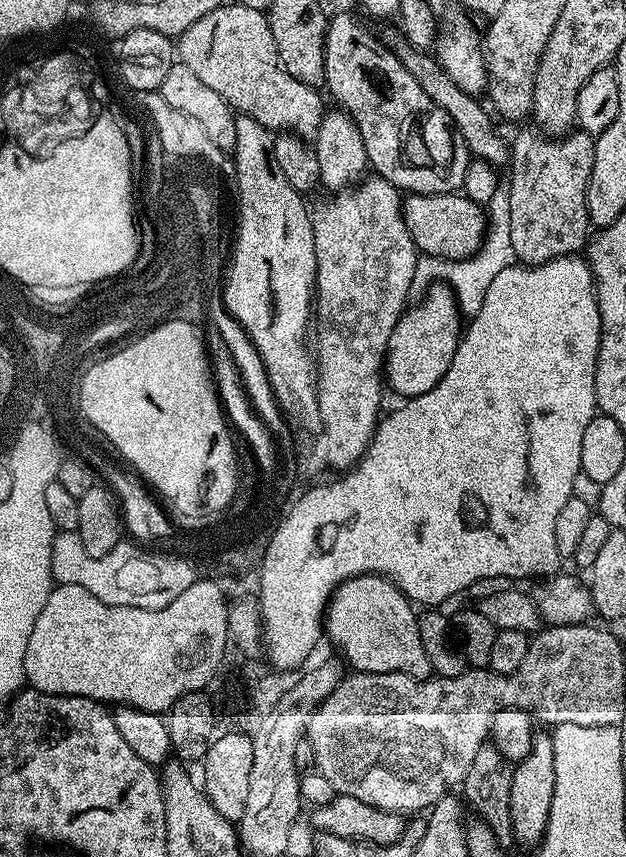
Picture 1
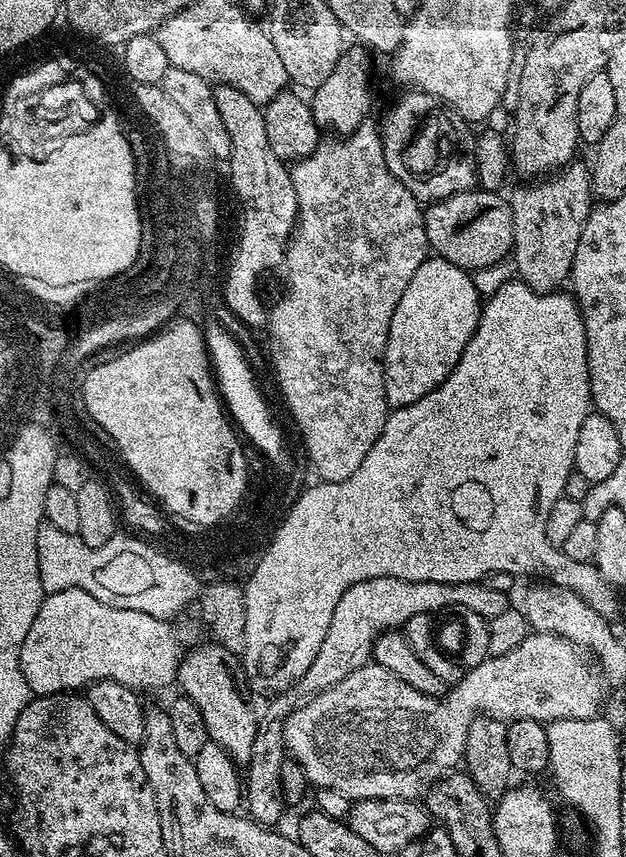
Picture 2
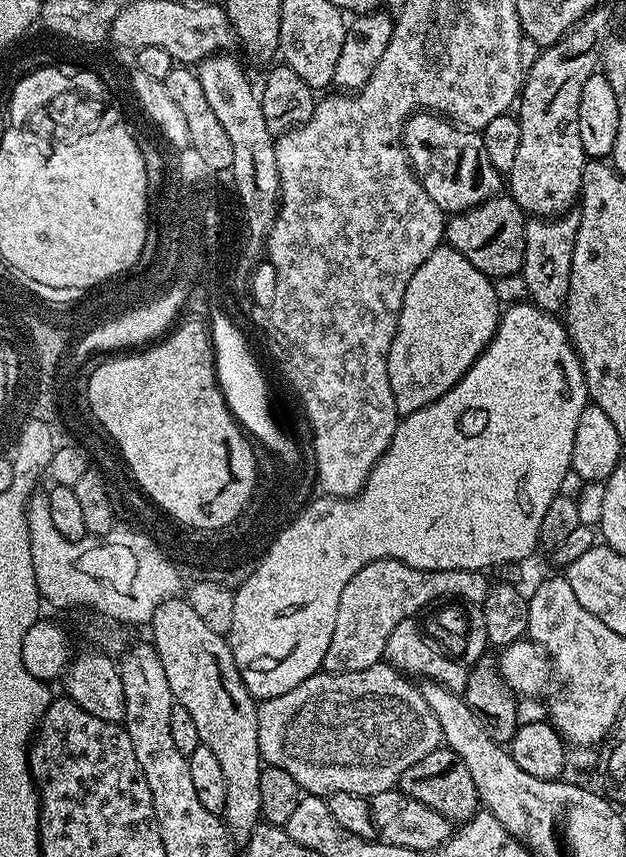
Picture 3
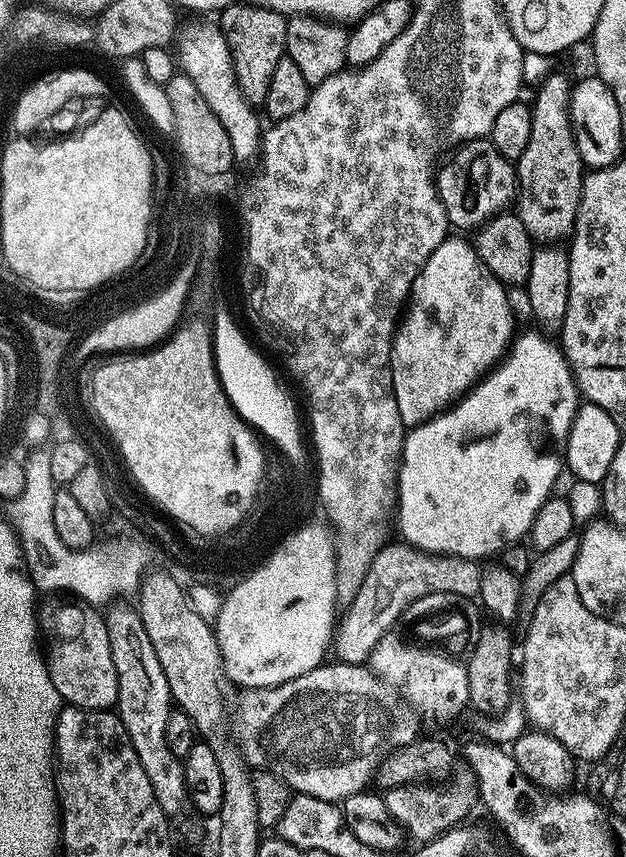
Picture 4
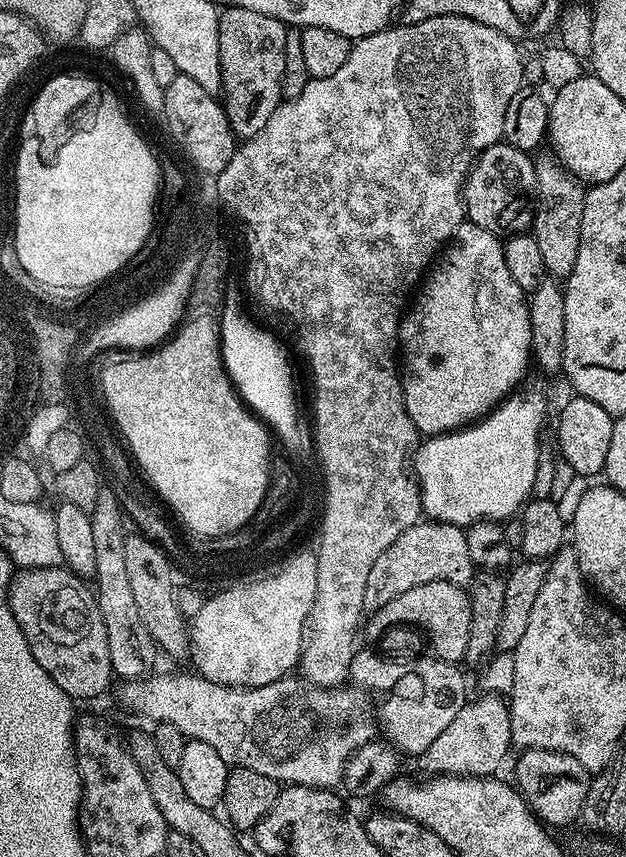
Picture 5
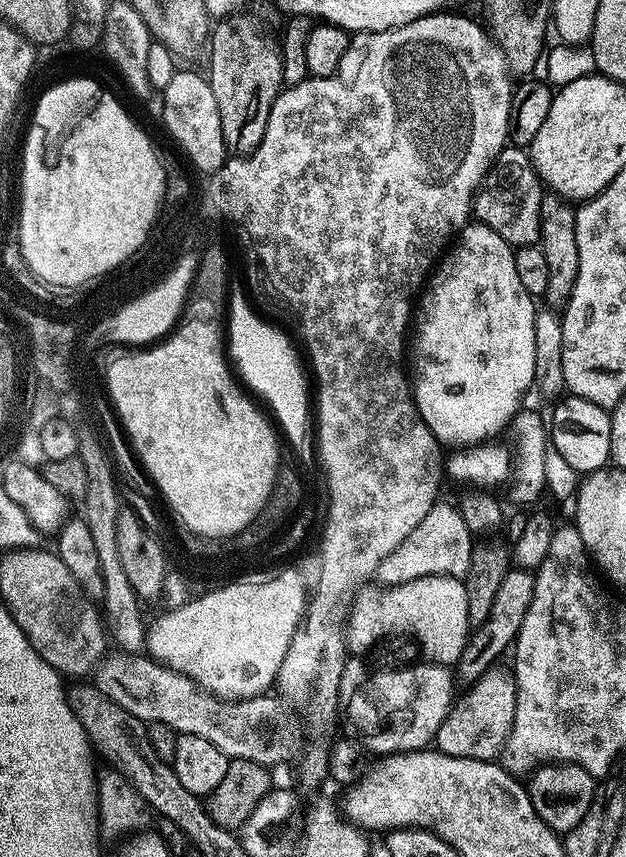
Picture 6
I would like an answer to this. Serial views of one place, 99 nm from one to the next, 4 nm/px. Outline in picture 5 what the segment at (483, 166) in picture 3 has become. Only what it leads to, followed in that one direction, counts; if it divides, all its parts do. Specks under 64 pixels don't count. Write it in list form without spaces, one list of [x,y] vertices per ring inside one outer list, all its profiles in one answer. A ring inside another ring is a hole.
[[[501,142],[481,152],[469,167],[462,189],[467,223],[497,234],[524,234],[531,229],[535,203],[536,165],[529,153]]]

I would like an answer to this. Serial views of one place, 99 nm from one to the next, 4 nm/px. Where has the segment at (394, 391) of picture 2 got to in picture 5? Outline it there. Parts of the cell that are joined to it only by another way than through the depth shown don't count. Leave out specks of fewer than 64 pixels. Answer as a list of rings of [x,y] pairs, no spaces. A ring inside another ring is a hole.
[[[461,222],[427,280],[428,285],[419,289],[420,297],[412,313],[410,308],[400,321],[398,352],[402,357],[406,414],[410,414],[417,433],[430,437],[454,432],[487,416],[519,385],[516,383],[523,378],[528,364],[530,368],[532,343],[526,293],[510,278],[510,270],[506,270],[504,245],[497,233]]]

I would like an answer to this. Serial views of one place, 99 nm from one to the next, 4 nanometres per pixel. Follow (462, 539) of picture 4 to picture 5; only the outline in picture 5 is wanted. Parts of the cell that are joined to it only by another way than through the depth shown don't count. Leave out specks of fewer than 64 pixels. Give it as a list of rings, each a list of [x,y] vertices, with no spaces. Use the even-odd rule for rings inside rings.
[[[516,390],[505,396],[487,416],[481,416],[479,420],[454,432],[427,437],[415,449],[414,476],[420,489],[423,515],[429,521],[456,524],[462,529],[481,522],[504,522],[515,517],[533,495],[536,472],[542,459],[540,431],[544,428],[548,404],[540,392],[520,391]]]

